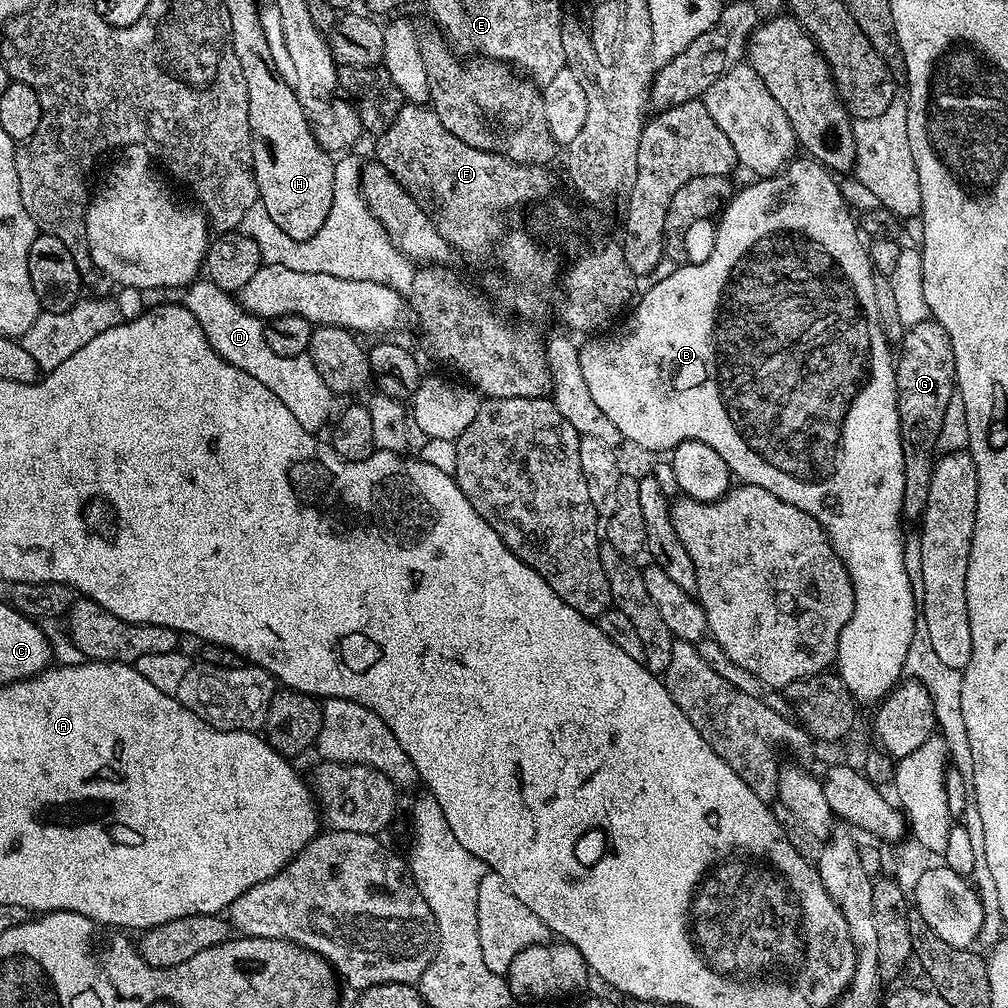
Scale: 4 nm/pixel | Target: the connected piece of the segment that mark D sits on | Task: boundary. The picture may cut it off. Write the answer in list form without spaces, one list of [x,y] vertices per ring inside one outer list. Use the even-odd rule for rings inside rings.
[[[197,278],[183,289],[182,303],[186,310],[190,310],[190,314],[194,314],[198,326],[202,326],[202,334],[206,334],[212,349],[226,363],[238,366],[238,370],[246,370],[250,378],[258,378],[258,382],[262,382],[266,390],[271,390],[290,409],[290,414],[298,418],[298,426],[302,426],[310,433],[319,433],[321,431],[319,428],[324,423],[327,425],[333,415],[334,393],[328,389],[326,382],[322,382],[322,374],[318,374],[312,359],[306,354],[302,356],[274,354],[274,350],[270,350],[264,337],[265,321],[247,312],[233,293],[231,296],[214,281],[204,279]]]

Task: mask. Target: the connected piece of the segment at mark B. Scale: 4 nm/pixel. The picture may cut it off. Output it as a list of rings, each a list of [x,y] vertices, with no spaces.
[[[793,158],[772,176],[753,179],[753,184],[748,184],[744,189],[737,191],[732,199],[724,205],[719,213],[718,221],[720,225],[716,228],[716,241],[712,244],[712,253],[705,258],[701,264],[688,264],[685,268],[676,268],[669,276],[661,278],[657,284],[652,284],[644,292],[644,297],[635,301],[634,307],[631,309],[632,317],[621,326],[620,332],[616,332],[613,336],[604,336],[608,334],[596,334],[585,344],[579,345],[580,361],[582,362],[582,378],[586,378],[586,390],[590,390],[590,398],[594,398],[594,406],[598,406],[598,410],[602,410],[602,414],[606,414],[606,418],[610,418],[610,422],[616,427],[617,433],[621,437],[624,436],[628,440],[633,440],[640,448],[645,448],[648,452],[664,452],[678,447],[684,440],[697,440],[698,442],[706,442],[706,446],[710,446],[714,450],[718,450],[720,457],[728,463],[728,471],[733,477],[739,478],[745,484],[753,484],[754,486],[762,486],[762,490],[770,490],[770,494],[774,494],[778,498],[782,498],[782,502],[786,502],[790,506],[798,506],[798,510],[806,510],[806,514],[810,514],[810,518],[814,518],[824,528],[824,532],[828,535],[829,542],[834,546],[834,550],[838,554],[838,558],[842,558],[842,562],[846,566],[846,570],[850,574],[850,582],[854,586],[854,614],[850,614],[850,622],[846,622],[846,626],[840,635],[840,641],[836,647],[836,659],[834,661],[835,671],[842,678],[842,682],[846,682],[846,686],[850,690],[850,694],[861,705],[872,704],[884,699],[889,692],[901,683],[902,677],[905,675],[904,663],[906,662],[906,654],[910,650],[910,642],[914,638],[914,630],[916,619],[918,617],[918,594],[910,586],[910,578],[906,574],[906,562],[904,561],[904,541],[906,539],[905,525],[902,523],[904,507],[902,506],[902,486],[904,485],[904,467],[902,466],[902,438],[900,437],[900,415],[898,414],[898,406],[896,405],[896,369],[894,367],[893,353],[888,353],[890,341],[883,334],[883,327],[879,324],[879,316],[877,307],[874,302],[874,269],[872,260],[868,256],[868,249],[865,241],[862,239],[861,229],[858,227],[858,220],[848,213],[848,204],[844,201],[844,196],[840,193],[840,188],[836,185],[837,177],[829,172],[827,168],[821,166],[816,160],[811,158]]]

